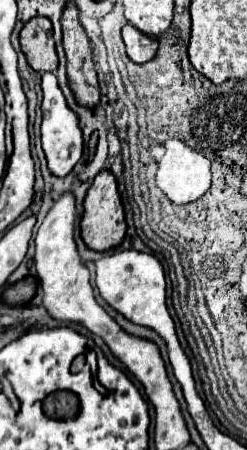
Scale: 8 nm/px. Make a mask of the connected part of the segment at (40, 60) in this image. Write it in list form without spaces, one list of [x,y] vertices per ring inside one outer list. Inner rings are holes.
[[[33,17],[21,31],[21,49],[35,71],[57,71],[59,57],[53,41],[53,25],[47,17]]]

